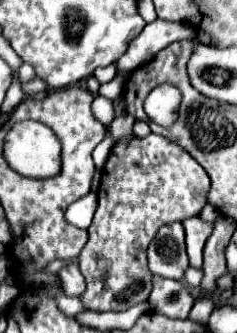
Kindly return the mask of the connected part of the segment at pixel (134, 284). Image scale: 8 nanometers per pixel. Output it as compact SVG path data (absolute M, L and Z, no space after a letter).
M149 134L147 138L137 138L137 136L121 138L111 148L109 160L105 164L101 186L97 192L99 206L91 226L87 228L89 240L79 254L79 268L87 282L85 292L79 296L81 304L87 310L105 312L105 310L127 310L133 304L145 302L151 294L151 276L153 276L147 268L147 254L145 254L149 242L155 238L157 230L163 224L183 222L185 218L197 216L207 202L209 184L211 182L203 166L175 142L157 134Z

